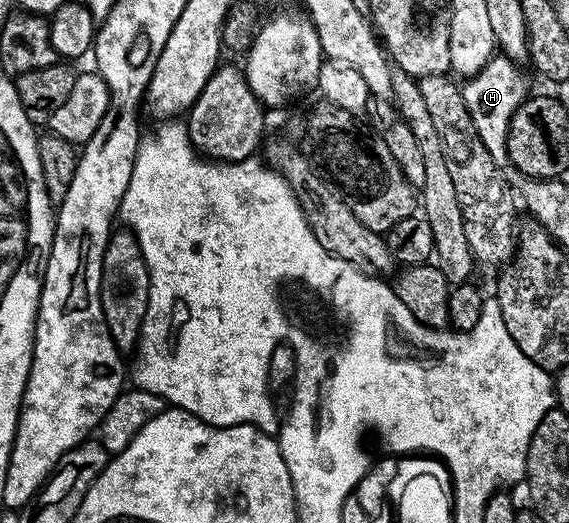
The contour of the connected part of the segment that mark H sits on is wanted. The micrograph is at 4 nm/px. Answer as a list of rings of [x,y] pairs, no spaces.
[[[495,55],[484,69],[474,77],[466,78],[461,85],[465,107],[473,119],[473,127],[477,127],[477,135],[485,145],[485,151],[489,151],[489,155],[500,167],[508,164],[507,135],[513,115],[529,96],[526,79],[515,69],[518,69],[516,62],[502,55]]]

